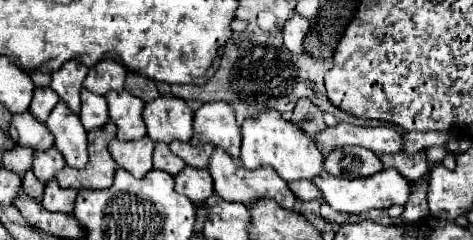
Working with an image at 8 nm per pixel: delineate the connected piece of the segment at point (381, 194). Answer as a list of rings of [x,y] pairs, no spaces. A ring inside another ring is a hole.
[[[383,169],[365,179],[339,179],[339,177],[315,177],[313,183],[319,187],[323,199],[343,213],[365,213],[371,209],[389,209],[391,205],[405,205],[411,195],[411,183],[395,169]]]

